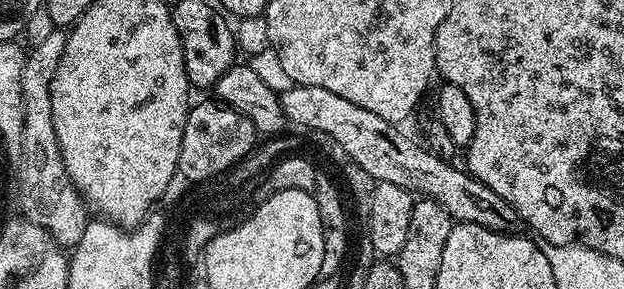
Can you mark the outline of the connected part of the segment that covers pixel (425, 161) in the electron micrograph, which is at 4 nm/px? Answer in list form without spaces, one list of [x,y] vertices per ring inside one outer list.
[[[292,85],[281,92],[282,108],[287,120],[298,127],[307,127],[318,135],[327,135],[348,153],[348,157],[371,180],[400,185],[400,189],[425,197],[444,205],[450,218],[460,223],[480,225],[484,229],[498,231],[502,235],[512,235],[523,230],[522,218],[488,185],[480,182],[469,170],[457,171],[453,162],[442,159],[425,146],[413,143],[402,132],[401,126],[344,101],[329,89],[320,89],[320,85]]]

